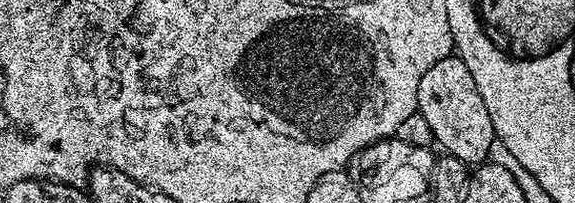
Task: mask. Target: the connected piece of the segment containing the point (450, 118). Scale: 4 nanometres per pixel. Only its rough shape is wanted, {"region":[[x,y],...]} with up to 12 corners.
{"region":[[466,62],[418,82],[417,112],[463,164],[489,159],[494,122]]}

